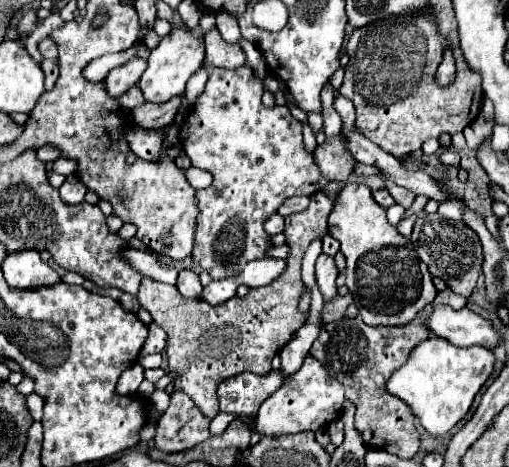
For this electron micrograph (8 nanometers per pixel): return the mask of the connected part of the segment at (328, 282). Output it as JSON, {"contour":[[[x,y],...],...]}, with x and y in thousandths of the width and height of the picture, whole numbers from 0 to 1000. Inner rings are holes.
{"contour":[[[633,542],[619,563],[619,589],[623,589],[623,610],[627,623],[635,627],[635,645],[650,645],[650,636],[662,632],[658,597],[662,597],[662,572],[658,572],[654,550]]]}

